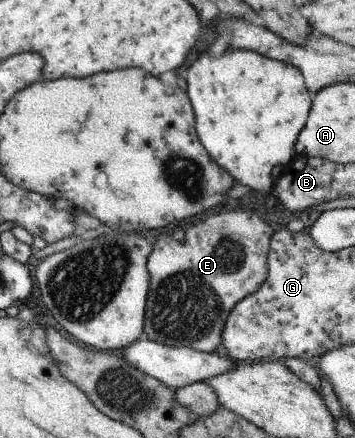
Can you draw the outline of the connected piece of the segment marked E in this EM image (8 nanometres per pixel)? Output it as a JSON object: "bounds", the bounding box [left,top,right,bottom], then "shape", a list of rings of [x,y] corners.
{"bounds":[143,211,273,352],"shape":[[[221,211],[187,229],[183,240],[175,240],[169,232],[153,240],[153,253],[147,259],[150,276],[149,296],[145,307],[143,331],[157,343],[171,347],[189,347],[197,352],[221,350],[221,333],[231,309],[257,292],[267,279],[267,253],[273,229],[250,211]]]}

